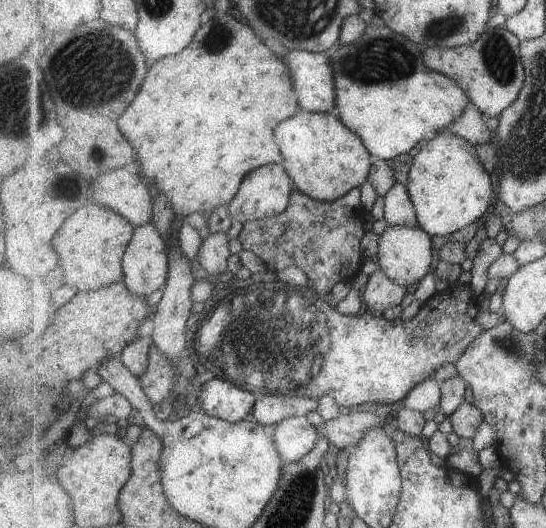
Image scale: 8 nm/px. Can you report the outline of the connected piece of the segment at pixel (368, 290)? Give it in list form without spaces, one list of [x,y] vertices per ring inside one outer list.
[[[379,268],[369,276],[360,296],[362,304],[367,306],[367,311],[380,315],[389,308],[399,306],[411,290],[395,284],[395,281],[392,281],[387,273]]]

